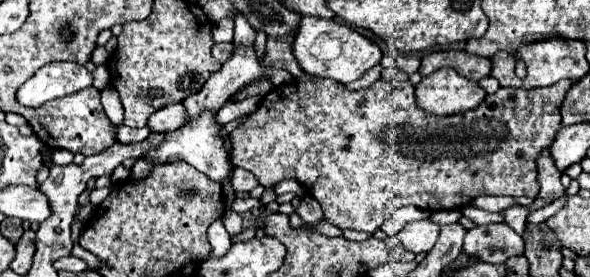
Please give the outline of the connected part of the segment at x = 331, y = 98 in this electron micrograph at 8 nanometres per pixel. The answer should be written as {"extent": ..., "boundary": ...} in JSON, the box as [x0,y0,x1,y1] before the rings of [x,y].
{"extent":[231,74,573,232],"boundary":[[[303,74],[297,80],[285,82],[281,86],[275,86],[269,94],[265,94],[265,98],[261,100],[259,108],[255,112],[251,112],[231,134],[231,162],[237,168],[249,170],[259,184],[263,184],[265,188],[275,186],[277,182],[285,180],[285,178],[293,178],[297,180],[303,188],[309,190],[309,194],[321,204],[323,212],[325,212],[325,220],[341,230],[351,228],[351,230],[363,230],[363,232],[375,232],[377,228],[383,226],[385,220],[391,218],[391,214],[397,208],[403,206],[415,206],[421,210],[431,210],[431,212],[439,212],[439,210],[455,210],[455,208],[465,208],[469,206],[477,196],[529,196],[535,198],[537,196],[537,164],[535,158],[537,154],[553,144],[557,130],[561,128],[561,102],[565,92],[569,90],[573,82],[557,82],[553,86],[547,88],[535,88],[535,90],[519,90],[519,88],[499,88],[495,94],[487,94],[485,102],[481,102],[481,106],[477,106],[477,110],[469,110],[467,114],[453,114],[453,118],[433,118],[431,114],[425,114],[417,102],[415,102],[415,88],[413,84],[407,82],[385,82],[385,80],[377,80],[375,84],[371,84],[365,90],[347,90],[343,84],[333,82],[333,80],[325,80],[325,78],[311,78],[311,74]]]}

